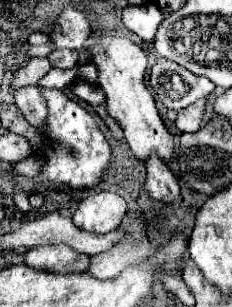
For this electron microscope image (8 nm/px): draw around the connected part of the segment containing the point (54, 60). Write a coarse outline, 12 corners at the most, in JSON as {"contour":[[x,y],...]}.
{"contour":[[55,50],[49,54],[53,68],[75,68],[77,50]]}

